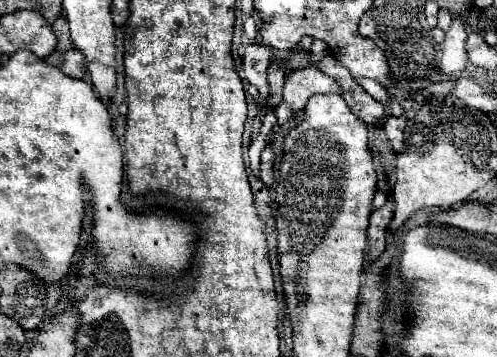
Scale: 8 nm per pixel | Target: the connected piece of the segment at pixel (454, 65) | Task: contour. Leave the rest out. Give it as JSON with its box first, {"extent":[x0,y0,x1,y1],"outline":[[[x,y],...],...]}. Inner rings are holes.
{"extent":[441,19,467,75],"outline":[[[453,19],[451,29],[445,33],[443,43],[443,59],[441,59],[441,73],[443,75],[459,75],[467,65],[467,31],[463,27],[461,19]]]}

